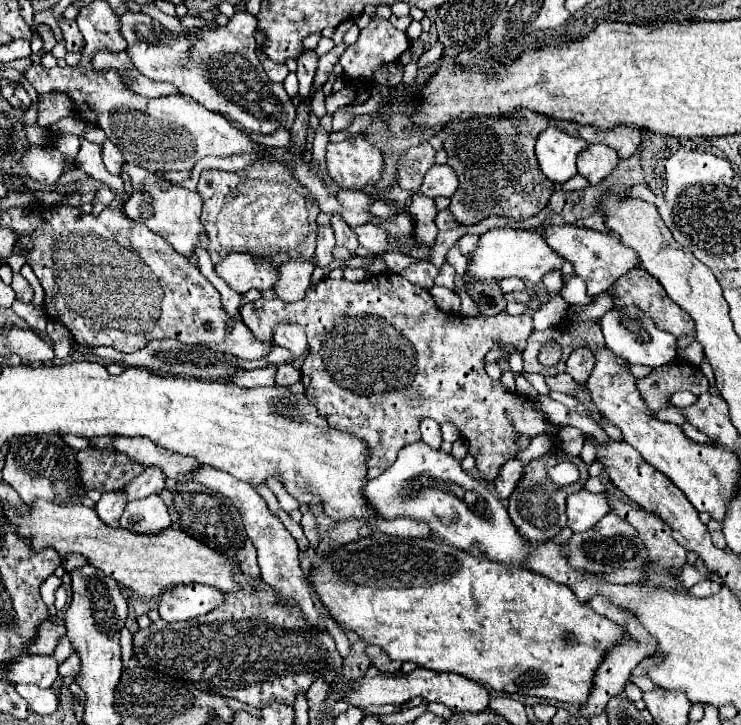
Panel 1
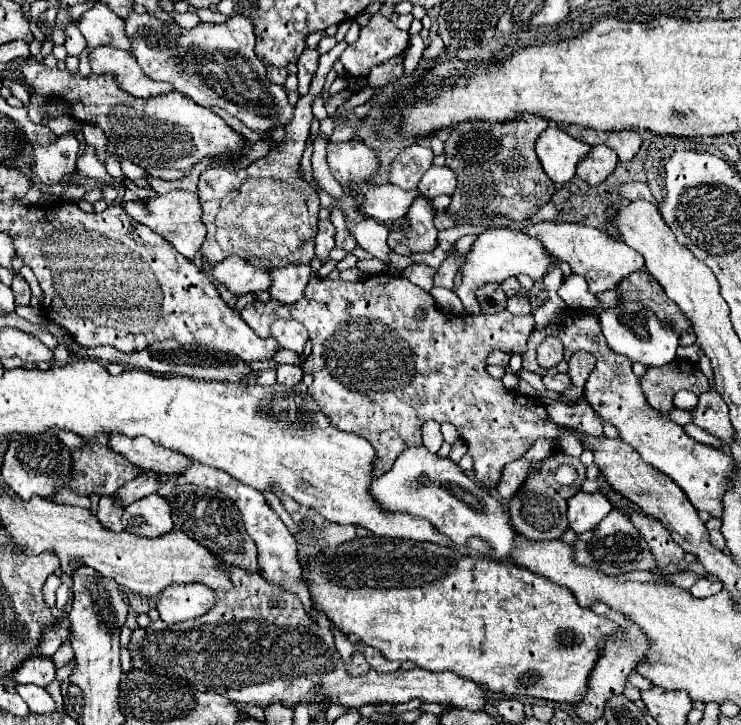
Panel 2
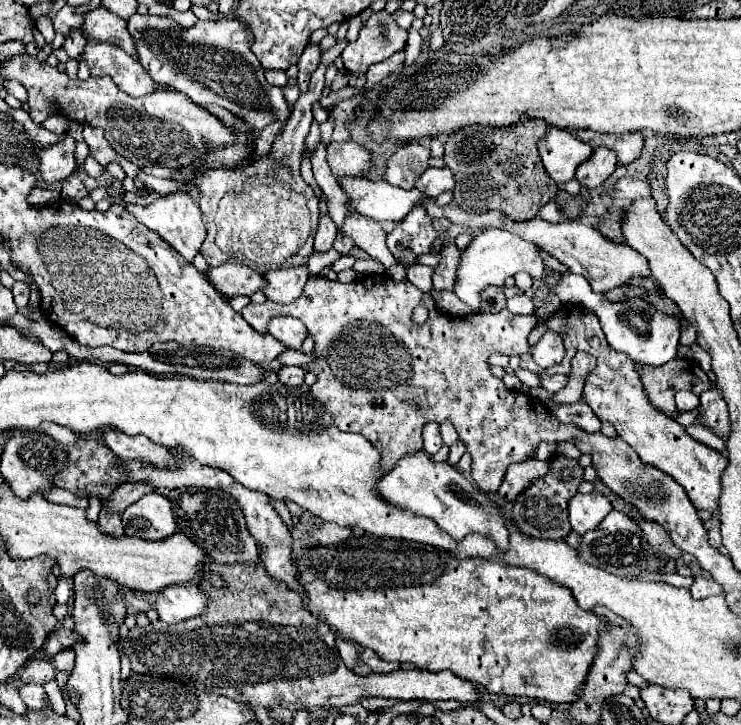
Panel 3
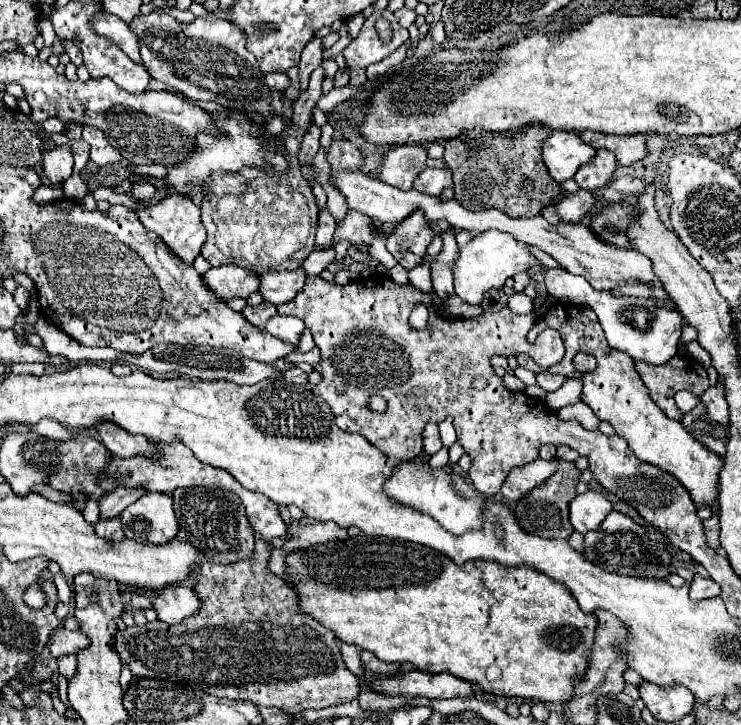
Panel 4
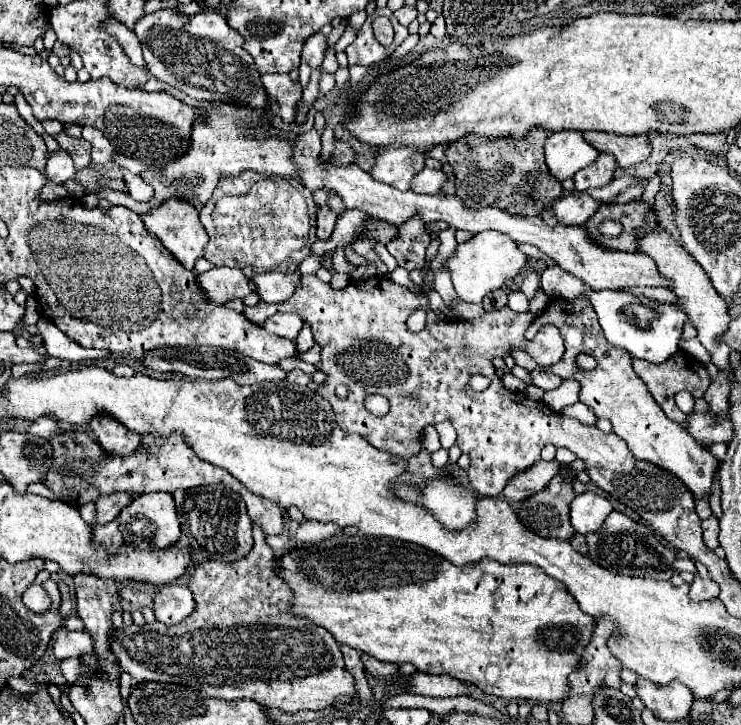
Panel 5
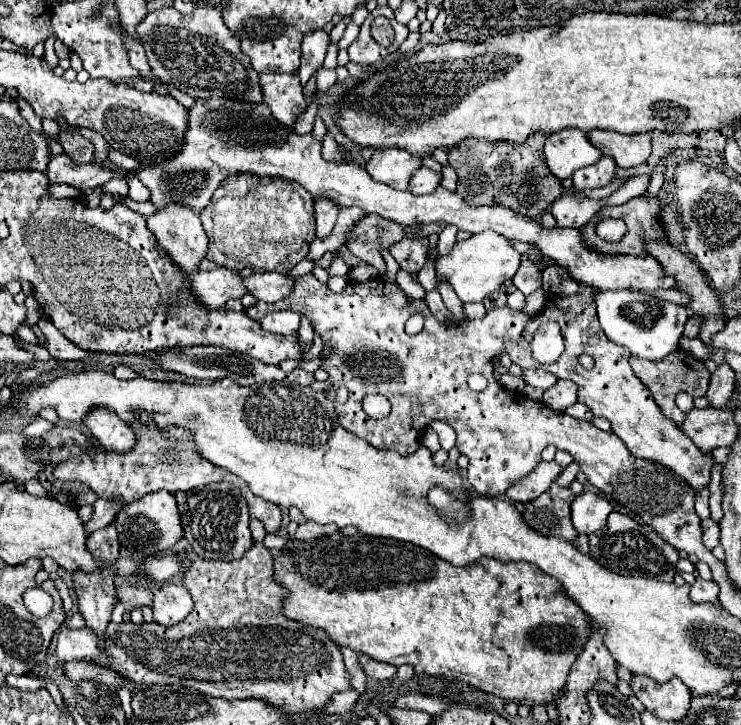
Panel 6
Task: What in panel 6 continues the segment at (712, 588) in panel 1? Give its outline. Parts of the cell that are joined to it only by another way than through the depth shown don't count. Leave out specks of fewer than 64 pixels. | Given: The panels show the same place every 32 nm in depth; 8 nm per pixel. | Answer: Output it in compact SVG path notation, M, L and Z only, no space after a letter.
M696 578L696 582L690 588L690 598L696 604L706 604L706 602L716 602L718 600L718 584L710 580Z

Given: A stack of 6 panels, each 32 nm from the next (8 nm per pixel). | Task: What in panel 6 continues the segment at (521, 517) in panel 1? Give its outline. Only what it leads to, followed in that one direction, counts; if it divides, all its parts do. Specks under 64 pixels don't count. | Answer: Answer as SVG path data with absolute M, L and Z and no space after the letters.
M556 482L544 496L538 496L534 502L526 504L522 518L526 524L544 536L562 536L564 540L576 540L578 532L570 522L570 504L574 494L570 488L560 488Z

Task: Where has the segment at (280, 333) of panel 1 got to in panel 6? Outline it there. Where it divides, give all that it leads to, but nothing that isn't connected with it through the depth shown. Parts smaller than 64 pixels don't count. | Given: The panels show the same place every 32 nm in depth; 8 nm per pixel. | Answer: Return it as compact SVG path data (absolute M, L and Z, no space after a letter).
M270 312L260 320L260 326L274 334L296 334L300 324L300 316L296 312Z

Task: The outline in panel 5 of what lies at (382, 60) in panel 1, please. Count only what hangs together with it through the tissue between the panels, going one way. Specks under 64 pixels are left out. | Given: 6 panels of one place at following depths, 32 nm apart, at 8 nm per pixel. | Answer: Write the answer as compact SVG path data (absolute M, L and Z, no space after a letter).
M376 8L376 10L366 18L366 22L364 22L364 26L360 28L356 40L346 48L346 54L348 54L348 62L350 62L350 64L372 66L372 64L376 64L376 62L382 62L382 60L386 60L386 58L406 40L406 38L404 38L404 32L396 30L394 42L392 42L390 46L386 46L386 48L380 46L380 44L376 42L374 34L372 34L372 22L374 22L374 18L380 16L380 14L386 14L386 18L390 18L390 22L396 20L390 8Z

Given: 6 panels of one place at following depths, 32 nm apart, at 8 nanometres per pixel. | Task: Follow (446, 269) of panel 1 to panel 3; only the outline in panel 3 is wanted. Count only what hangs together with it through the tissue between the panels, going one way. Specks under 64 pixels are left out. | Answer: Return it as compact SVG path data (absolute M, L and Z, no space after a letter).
M448 240L440 252L440 262L434 266L432 282L436 290L454 290L454 276L460 260L460 250L456 248L454 240Z

